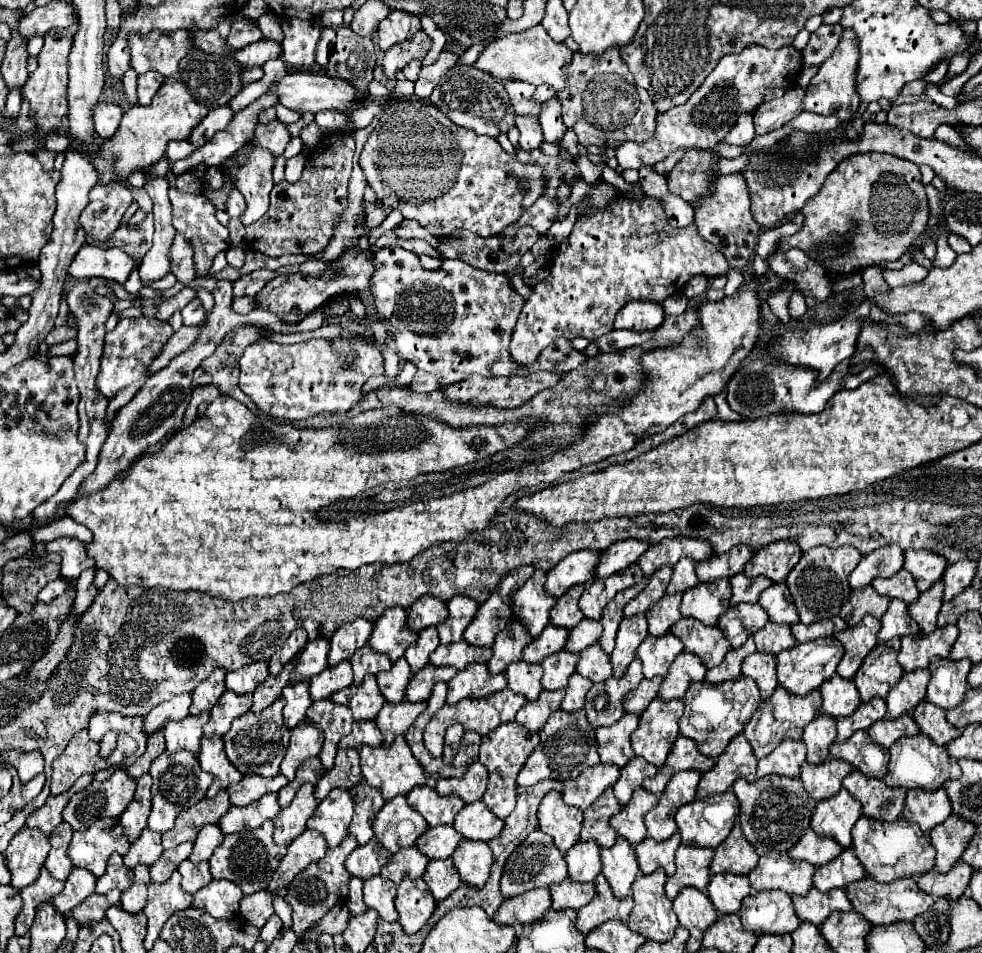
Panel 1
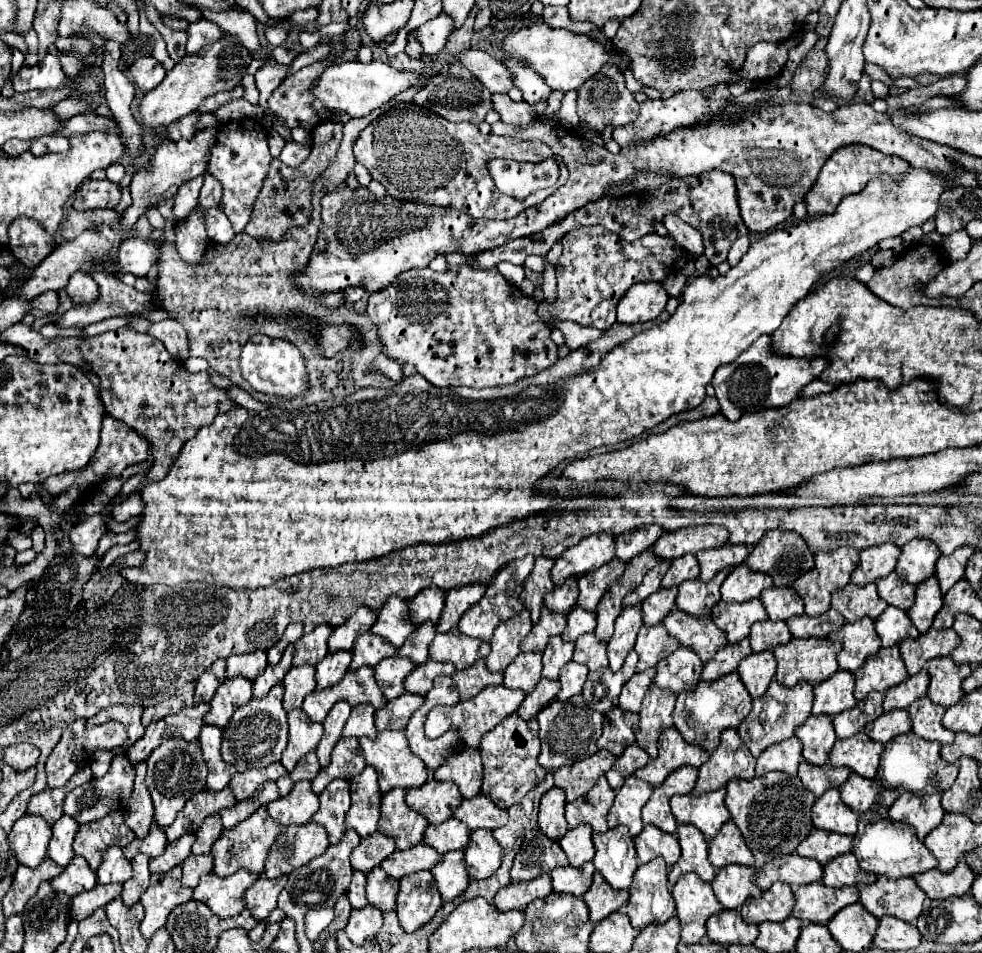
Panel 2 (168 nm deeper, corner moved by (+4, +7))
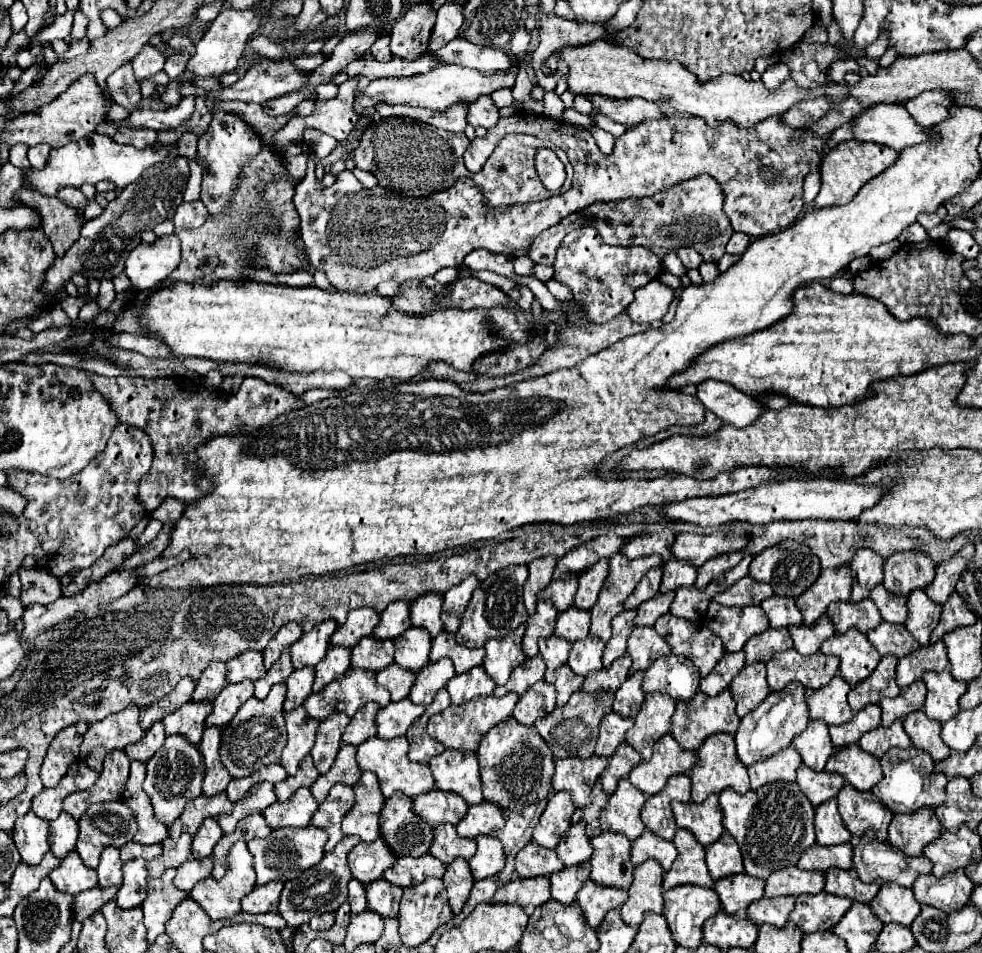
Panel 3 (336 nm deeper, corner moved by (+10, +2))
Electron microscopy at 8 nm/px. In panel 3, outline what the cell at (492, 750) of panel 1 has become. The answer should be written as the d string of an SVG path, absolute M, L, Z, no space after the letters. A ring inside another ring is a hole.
M514 718L496 724L480 740L476 758L480 762L484 800L498 804L502 810L520 810L528 804L538 804L554 792L554 758L534 726L522 726Z

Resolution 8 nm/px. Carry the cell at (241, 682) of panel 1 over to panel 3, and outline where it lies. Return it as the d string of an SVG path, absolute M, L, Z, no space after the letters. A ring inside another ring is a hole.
M248 650L228 660L226 666L228 666L228 682L242 682L246 678L258 680L266 674L266 668L262 664L262 654L256 650Z

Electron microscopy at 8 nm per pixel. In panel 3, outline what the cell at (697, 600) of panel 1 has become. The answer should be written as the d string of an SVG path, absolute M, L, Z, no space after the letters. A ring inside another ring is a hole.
M744 552L744 558L740 560L740 564L728 572L724 572L724 576L720 576L720 580L714 580L712 584L708 584L708 588L698 590L698 588L680 588L676 590L676 598L670 606L670 612L678 618L686 618L692 622L698 622L704 618L704 612L710 604L710 600L718 594L728 590L732 584L736 584L740 578L744 578L748 574L752 556L748 552Z

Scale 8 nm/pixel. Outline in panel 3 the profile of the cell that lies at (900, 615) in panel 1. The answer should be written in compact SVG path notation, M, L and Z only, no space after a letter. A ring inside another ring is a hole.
M882 622L872 632L868 632L868 640L878 650L880 656L894 654L902 658L920 648L918 640L906 630L906 626L890 624L890 622Z

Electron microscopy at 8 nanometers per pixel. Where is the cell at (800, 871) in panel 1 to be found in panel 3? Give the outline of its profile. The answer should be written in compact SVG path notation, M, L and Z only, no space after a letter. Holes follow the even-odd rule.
M788 866L772 872L766 880L766 896L798 896L798 894L818 894L824 890L824 872L808 872L796 866Z

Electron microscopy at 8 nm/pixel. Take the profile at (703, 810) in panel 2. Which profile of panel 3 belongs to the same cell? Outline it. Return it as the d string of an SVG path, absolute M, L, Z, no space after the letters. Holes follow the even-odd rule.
M710 794L702 804L696 802L672 802L672 810L676 816L678 828L686 828L694 832L700 844L708 846L724 832L722 812L718 804L718 796Z

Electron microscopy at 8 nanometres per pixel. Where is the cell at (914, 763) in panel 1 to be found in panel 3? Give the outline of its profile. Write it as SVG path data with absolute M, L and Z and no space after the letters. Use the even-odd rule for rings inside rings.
M890 748L882 760L884 778L872 788L872 794L892 812L892 814L912 814L920 808L936 808L946 800L946 782L944 774L934 772L934 762L928 752L918 748Z

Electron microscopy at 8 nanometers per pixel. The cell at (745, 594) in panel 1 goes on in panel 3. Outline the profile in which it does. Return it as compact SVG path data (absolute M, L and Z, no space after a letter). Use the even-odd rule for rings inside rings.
M746 576L746 578L742 578L742 580L738 580L732 588L728 588L726 592L722 592L722 594L716 594L714 596L714 602L718 602L718 604L722 604L722 606L728 606L728 608L732 608L732 606L738 606L738 608L742 608L742 606L752 606L752 604L760 604L762 600L766 600L768 596L772 596L774 592L772 592L772 586L770 584L764 584L764 582L756 582L756 580L752 580L750 576Z

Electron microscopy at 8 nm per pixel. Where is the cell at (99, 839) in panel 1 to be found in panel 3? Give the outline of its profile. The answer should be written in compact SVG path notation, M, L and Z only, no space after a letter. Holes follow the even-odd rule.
M120 800L114 802L100 802L100 804L92 804L88 808L88 812L84 812L84 816L78 820L80 824L80 836L76 842L76 852L80 854L82 862L88 868L96 868L100 854L106 846L116 846L122 848L126 842L130 842L134 838L134 834L138 832L138 824L136 824L136 816L134 812Z

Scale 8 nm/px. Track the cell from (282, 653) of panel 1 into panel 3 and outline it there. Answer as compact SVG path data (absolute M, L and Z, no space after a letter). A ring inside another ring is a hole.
M296 622L284 624L284 626L278 630L278 634L270 640L268 648L262 652L262 656L264 656L264 666L270 668L270 666L280 658L282 650L290 648L290 646L292 646L294 642L298 642L300 638L302 638L302 628L300 628L300 624L296 624Z

